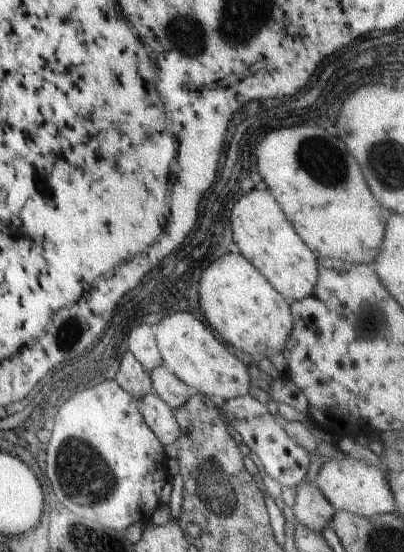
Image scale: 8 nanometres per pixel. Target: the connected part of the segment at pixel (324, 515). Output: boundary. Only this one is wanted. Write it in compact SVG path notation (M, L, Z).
M302 481L295 487L294 507L291 508L295 522L310 530L320 533L328 526L334 509L312 482L302 485Z

